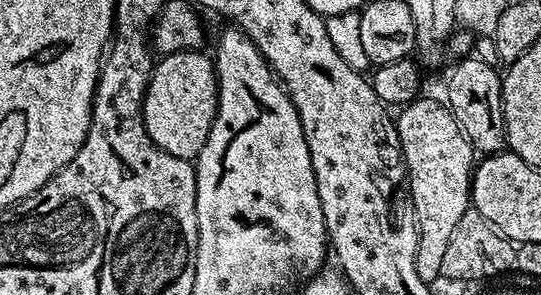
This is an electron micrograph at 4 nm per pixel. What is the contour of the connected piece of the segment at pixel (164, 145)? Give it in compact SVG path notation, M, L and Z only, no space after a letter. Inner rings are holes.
M202 51L165 54L155 64L154 73L148 83L148 91L142 108L146 130L152 143L156 143L164 151L177 157L197 158L199 151L202 150L208 139L208 131L212 127L214 116L218 110L218 74L214 71L213 60L207 54L205 57L204 54L205 52Z

